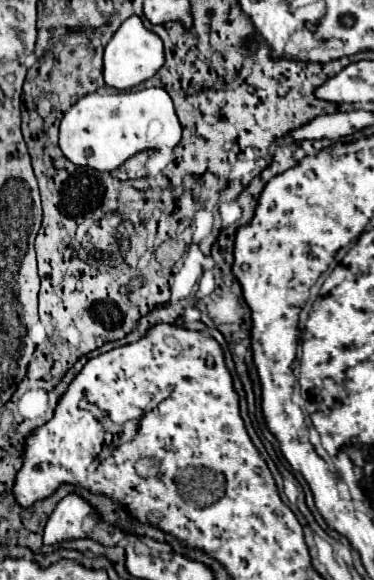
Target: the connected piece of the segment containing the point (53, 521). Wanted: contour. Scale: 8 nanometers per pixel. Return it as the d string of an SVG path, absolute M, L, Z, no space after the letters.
M68 493L58 505L54 507L46 529L44 529L44 543L54 545L66 539L80 539L86 537L82 530L82 523L86 515L90 515L94 507L80 495Z

